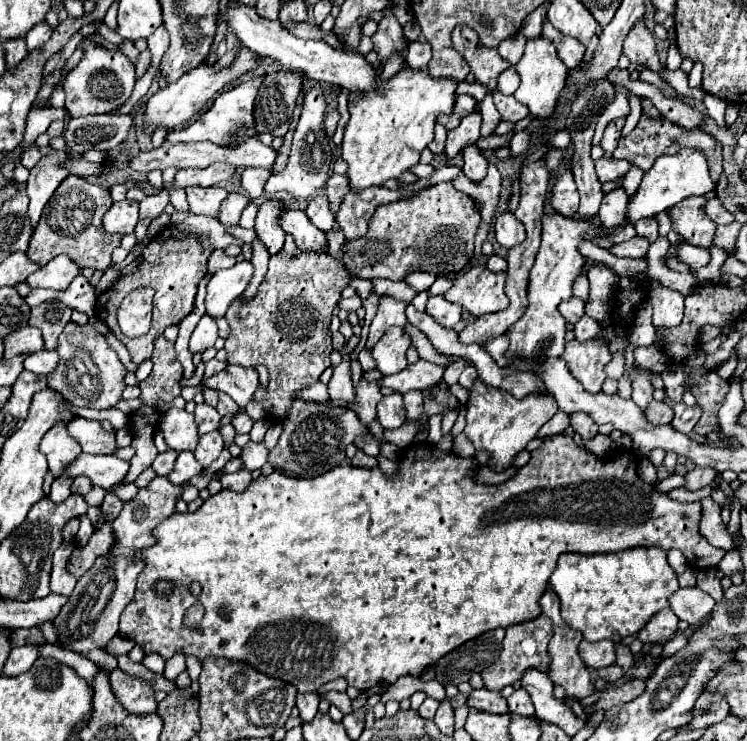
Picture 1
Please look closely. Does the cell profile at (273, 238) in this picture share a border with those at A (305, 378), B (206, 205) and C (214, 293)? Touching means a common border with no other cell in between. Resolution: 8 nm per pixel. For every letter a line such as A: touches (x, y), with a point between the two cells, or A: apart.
A: touches (281, 247)
B: apart
C: apart

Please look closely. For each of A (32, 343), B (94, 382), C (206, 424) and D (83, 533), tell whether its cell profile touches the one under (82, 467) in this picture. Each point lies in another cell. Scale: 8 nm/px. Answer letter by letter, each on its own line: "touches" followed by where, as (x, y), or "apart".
A: apart
B: apart
C: apart
D: apart

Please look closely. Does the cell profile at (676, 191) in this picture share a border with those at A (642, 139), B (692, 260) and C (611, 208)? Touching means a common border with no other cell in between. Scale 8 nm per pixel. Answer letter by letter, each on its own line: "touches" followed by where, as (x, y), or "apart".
A: touches (679, 151)
B: apart
C: touches (625, 210)

